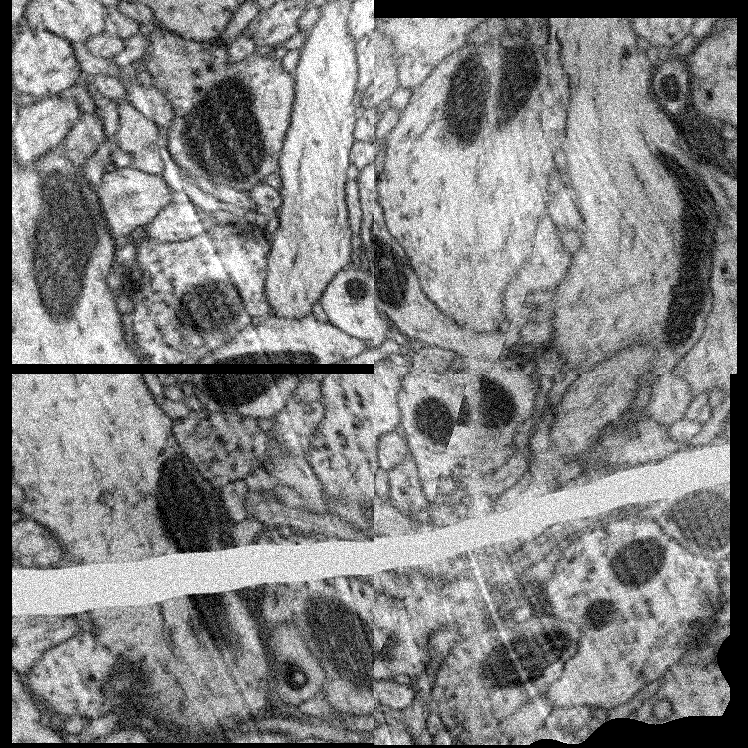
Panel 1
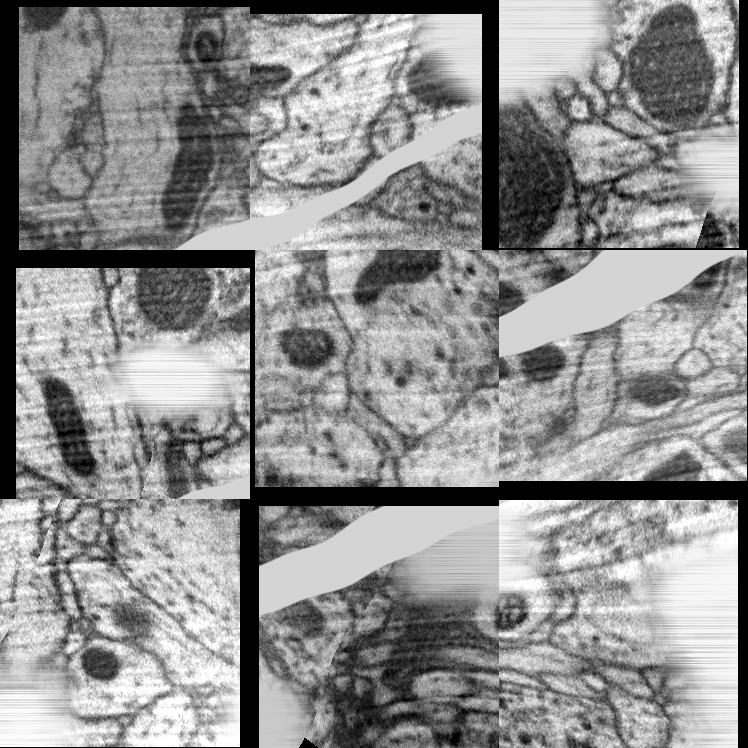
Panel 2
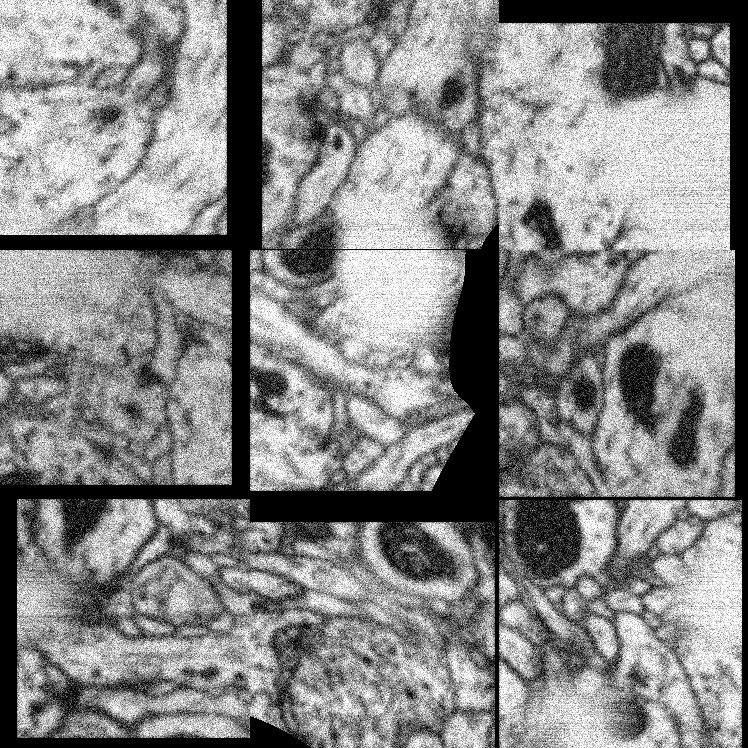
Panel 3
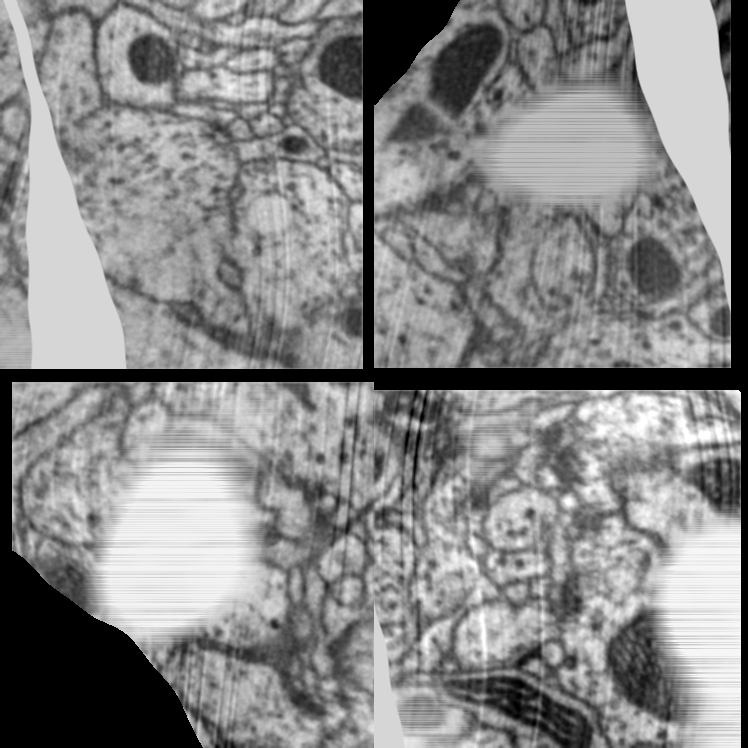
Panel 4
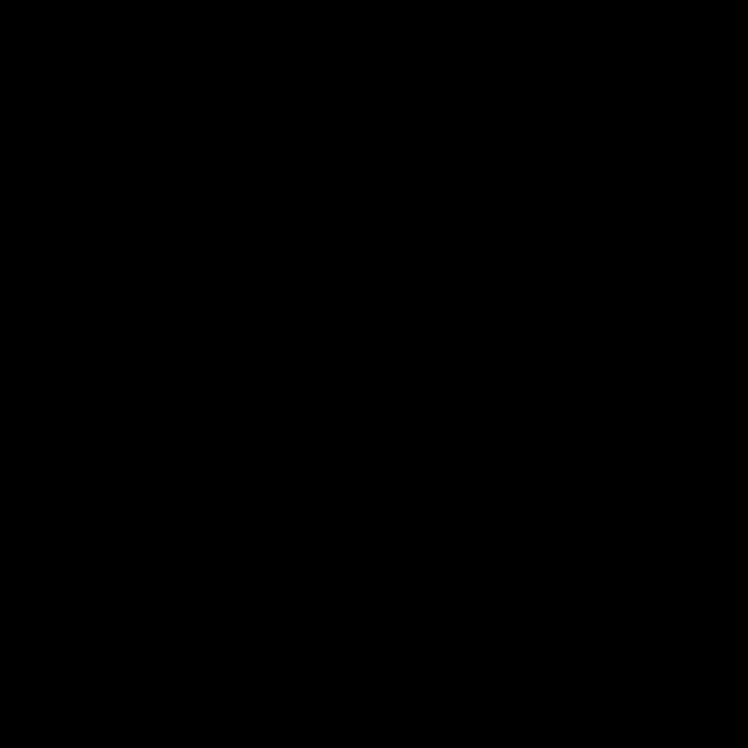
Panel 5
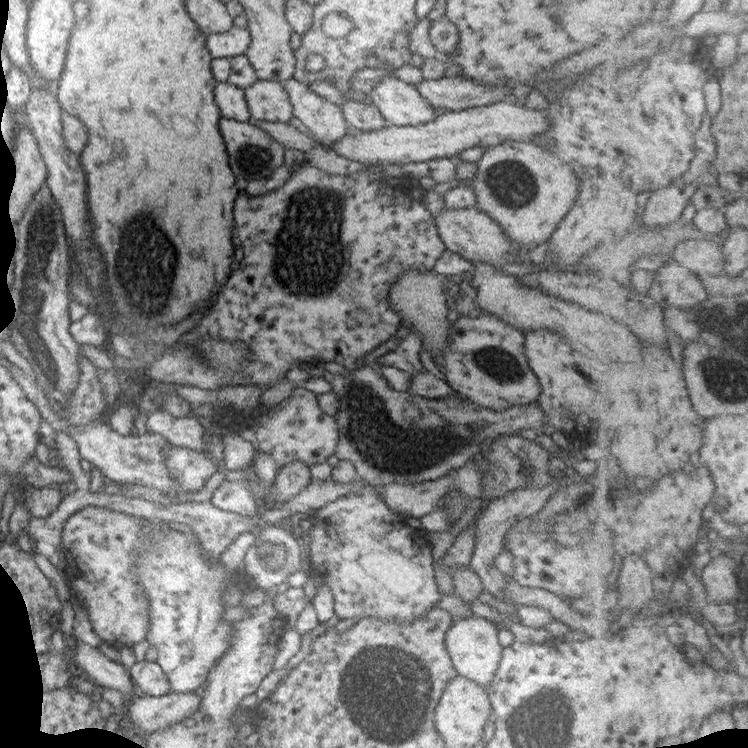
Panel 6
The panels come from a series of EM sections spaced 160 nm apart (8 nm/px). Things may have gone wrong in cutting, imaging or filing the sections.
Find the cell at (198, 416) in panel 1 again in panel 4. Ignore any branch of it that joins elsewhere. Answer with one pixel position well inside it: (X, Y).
(514, 520)

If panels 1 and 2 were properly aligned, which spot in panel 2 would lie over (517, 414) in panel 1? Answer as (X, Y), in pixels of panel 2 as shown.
(559, 369)

